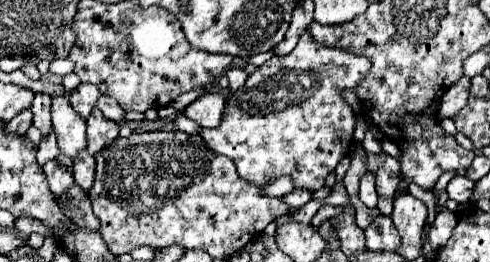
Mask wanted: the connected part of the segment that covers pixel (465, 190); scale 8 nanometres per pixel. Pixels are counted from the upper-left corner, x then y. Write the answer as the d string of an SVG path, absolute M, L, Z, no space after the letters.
M456 174L456 176L450 180L450 184L446 186L446 192L448 192L448 198L466 204L466 202L470 200L472 188L474 188L474 182L472 182L472 180L468 180L466 176L458 176L458 174Z

